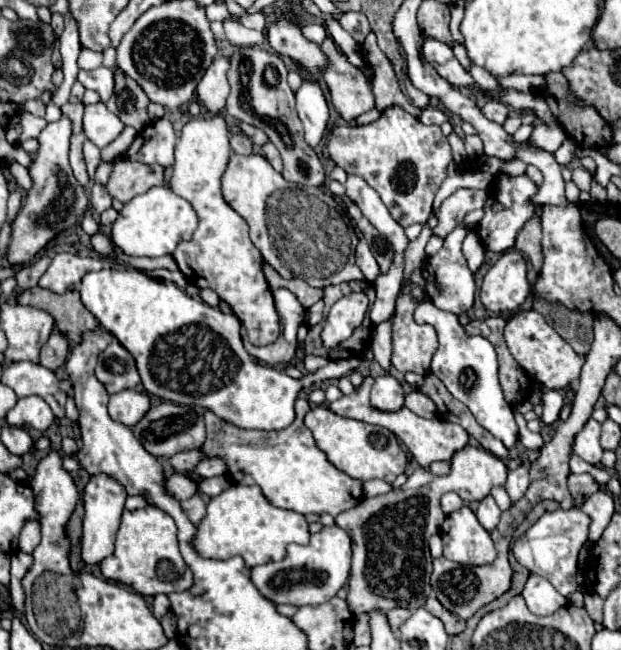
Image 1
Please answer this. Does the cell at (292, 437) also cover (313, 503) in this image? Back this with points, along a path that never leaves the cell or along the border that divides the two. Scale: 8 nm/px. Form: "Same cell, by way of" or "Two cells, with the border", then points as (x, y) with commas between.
Same cell, by way of (304, 470)

